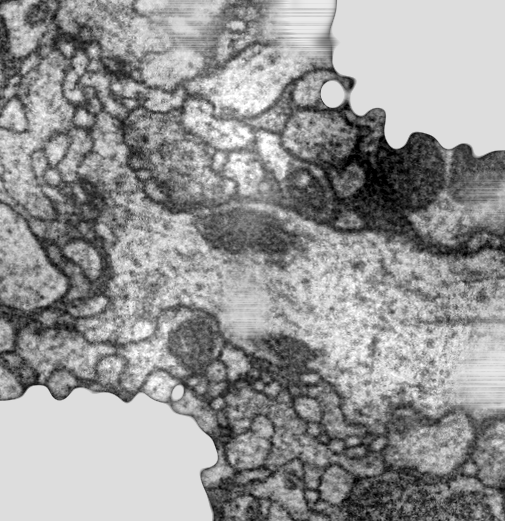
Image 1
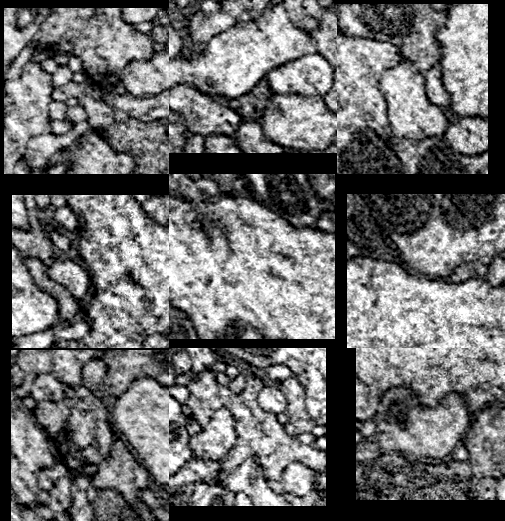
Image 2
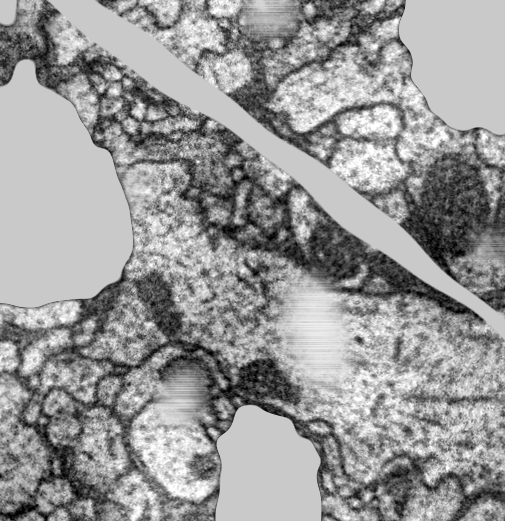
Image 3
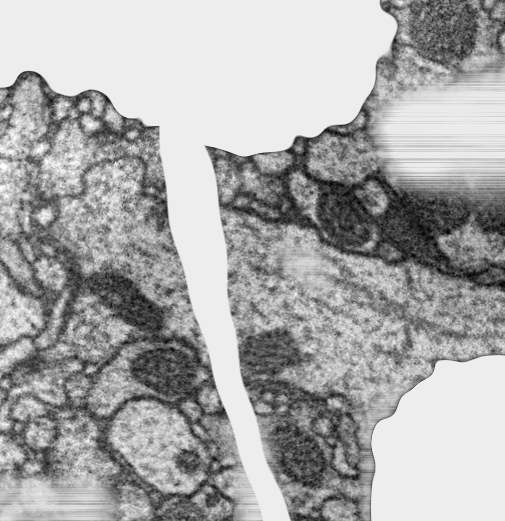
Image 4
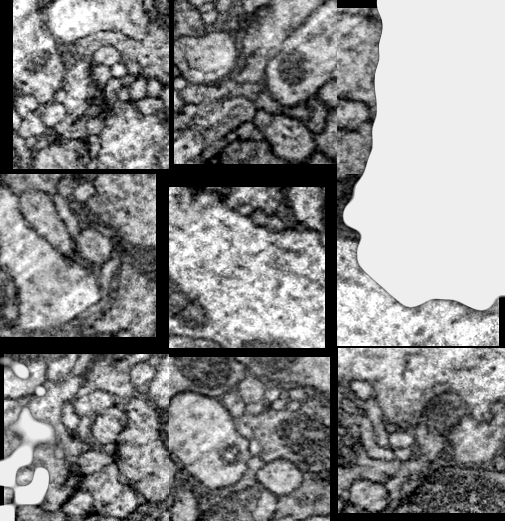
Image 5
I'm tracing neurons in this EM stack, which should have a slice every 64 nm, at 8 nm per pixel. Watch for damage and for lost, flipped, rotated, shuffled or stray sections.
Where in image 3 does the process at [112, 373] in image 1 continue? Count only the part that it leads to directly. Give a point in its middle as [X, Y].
[108, 390]

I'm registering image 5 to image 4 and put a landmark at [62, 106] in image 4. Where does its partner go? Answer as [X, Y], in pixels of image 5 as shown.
[115, 89]

